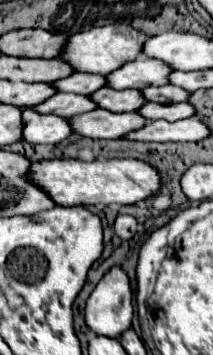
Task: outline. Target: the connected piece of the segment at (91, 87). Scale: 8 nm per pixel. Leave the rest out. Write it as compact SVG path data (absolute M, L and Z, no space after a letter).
M73 73L65 79L59 79L59 83L53 83L57 91L65 93L79 93L79 95L93 95L97 89L107 85L107 79L97 73Z

